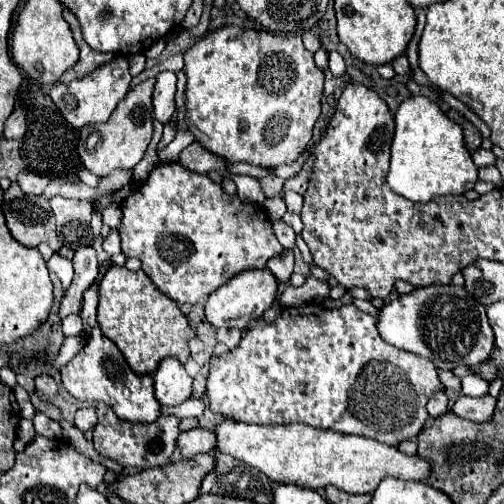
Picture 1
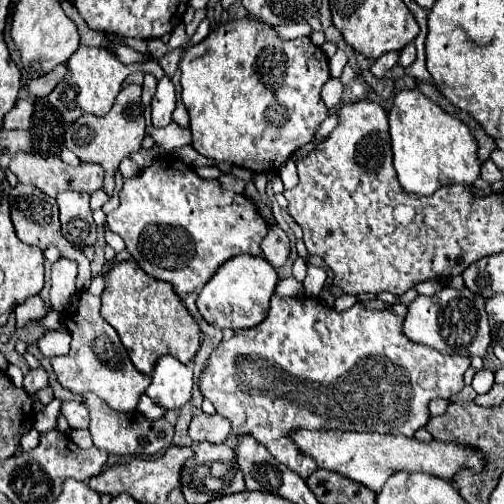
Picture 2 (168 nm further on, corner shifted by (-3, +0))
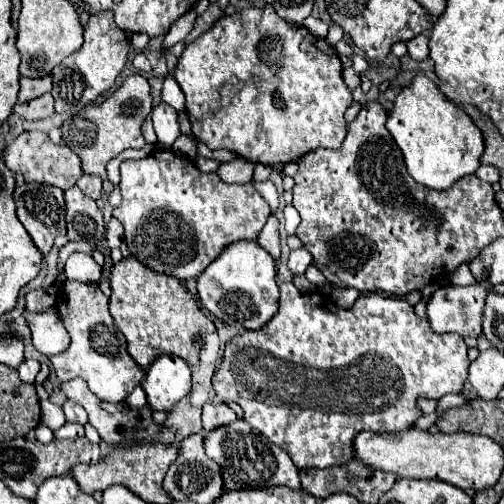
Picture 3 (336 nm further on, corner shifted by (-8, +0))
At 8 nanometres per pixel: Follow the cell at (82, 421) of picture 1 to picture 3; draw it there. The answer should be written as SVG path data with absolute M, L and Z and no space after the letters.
M66 401L66 403L62 405L62 409L64 409L64 415L66 415L66 421L70 421L70 423L80 423L80 425L86 425L86 423L88 423L86 411L84 411L78 403Z

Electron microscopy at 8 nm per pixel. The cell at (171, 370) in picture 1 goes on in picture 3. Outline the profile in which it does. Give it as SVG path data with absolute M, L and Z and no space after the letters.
M160 355L146 371L142 387L148 405L158 411L170 411L182 397L190 393L192 371L188 363L176 355Z

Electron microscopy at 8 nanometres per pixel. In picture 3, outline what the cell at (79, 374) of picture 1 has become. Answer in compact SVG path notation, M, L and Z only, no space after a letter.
M66 281L58 301L58 313L66 325L66 331L70 333L72 343L64 353L50 357L56 377L60 381L72 381L80 377L100 399L110 403L126 401L128 393L132 393L132 389L144 381L144 369L136 367L134 359L126 353L126 339L114 325L114 319L108 311L108 297L98 289L96 283Z

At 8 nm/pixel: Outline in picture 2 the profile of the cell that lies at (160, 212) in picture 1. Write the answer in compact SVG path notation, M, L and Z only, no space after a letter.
M165 155L149 167L143 167L135 177L125 179L119 191L119 207L107 215L107 223L111 231L121 235L137 265L147 271L147 275L169 281L181 299L185 299L187 293L201 289L227 259L243 253L261 255L259 243L269 229L245 195L221 189L215 179L201 179L195 169L187 167L177 155Z

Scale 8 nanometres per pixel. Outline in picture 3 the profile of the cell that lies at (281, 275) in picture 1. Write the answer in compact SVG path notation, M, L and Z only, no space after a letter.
M276 215L268 217L268 223L264 225L264 229L258 235L258 243L274 257L280 259L280 233L278 233L278 219Z

